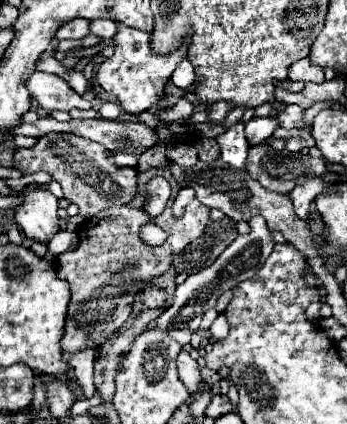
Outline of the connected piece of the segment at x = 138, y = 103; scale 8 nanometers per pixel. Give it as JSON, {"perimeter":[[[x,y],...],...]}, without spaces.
{"perimeter":[[[119,21],[115,23],[117,23],[117,37],[113,37],[115,51],[111,57],[101,61],[101,65],[97,65],[97,83],[107,93],[117,97],[121,107],[127,113],[141,113],[153,107],[163,95],[163,85],[169,81],[177,63],[187,55],[187,43],[191,39],[191,31],[183,37],[183,43],[179,49],[175,49],[169,55],[159,55],[159,53],[153,53],[151,49],[151,33],[119,25]]]}

